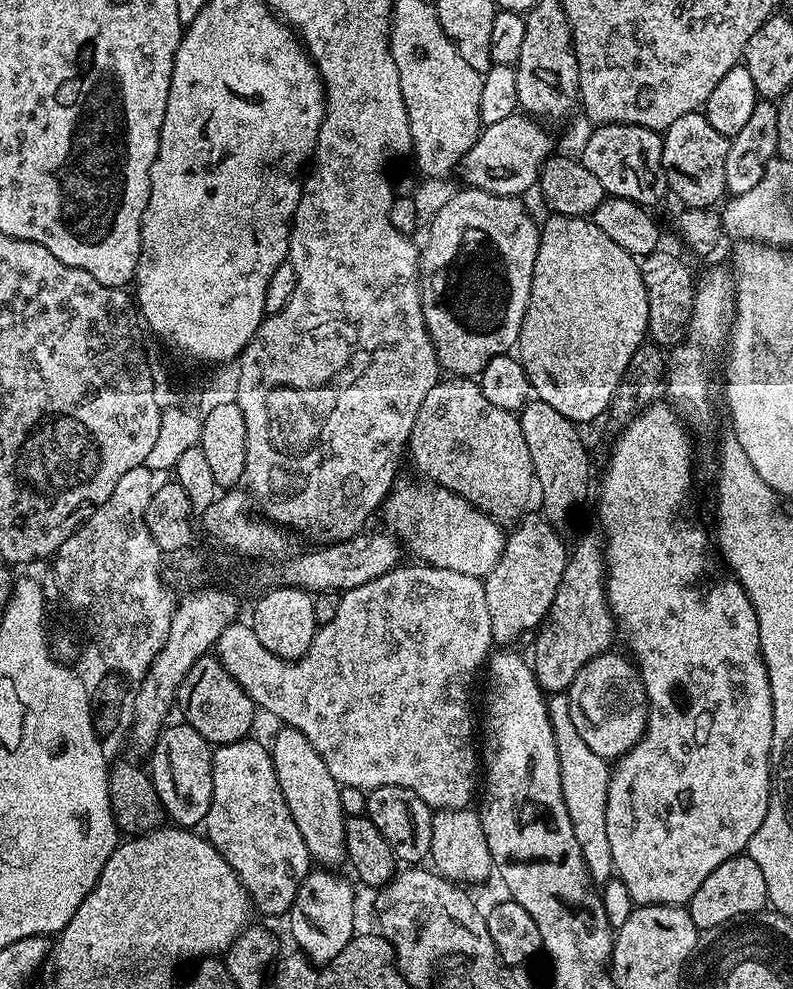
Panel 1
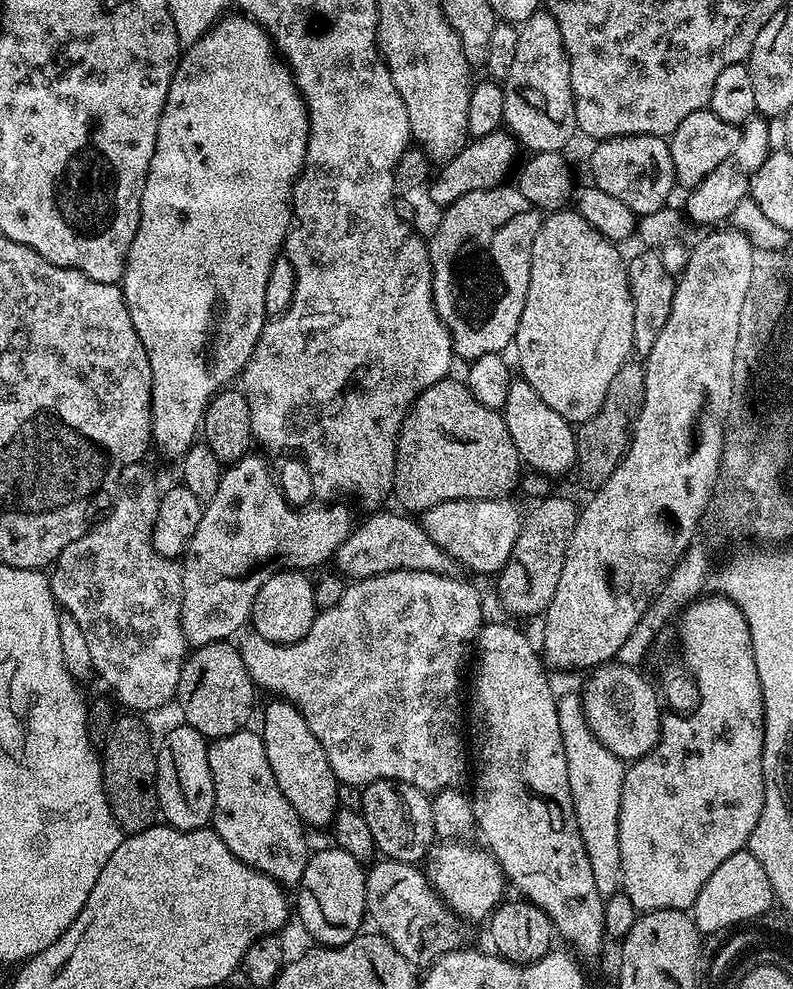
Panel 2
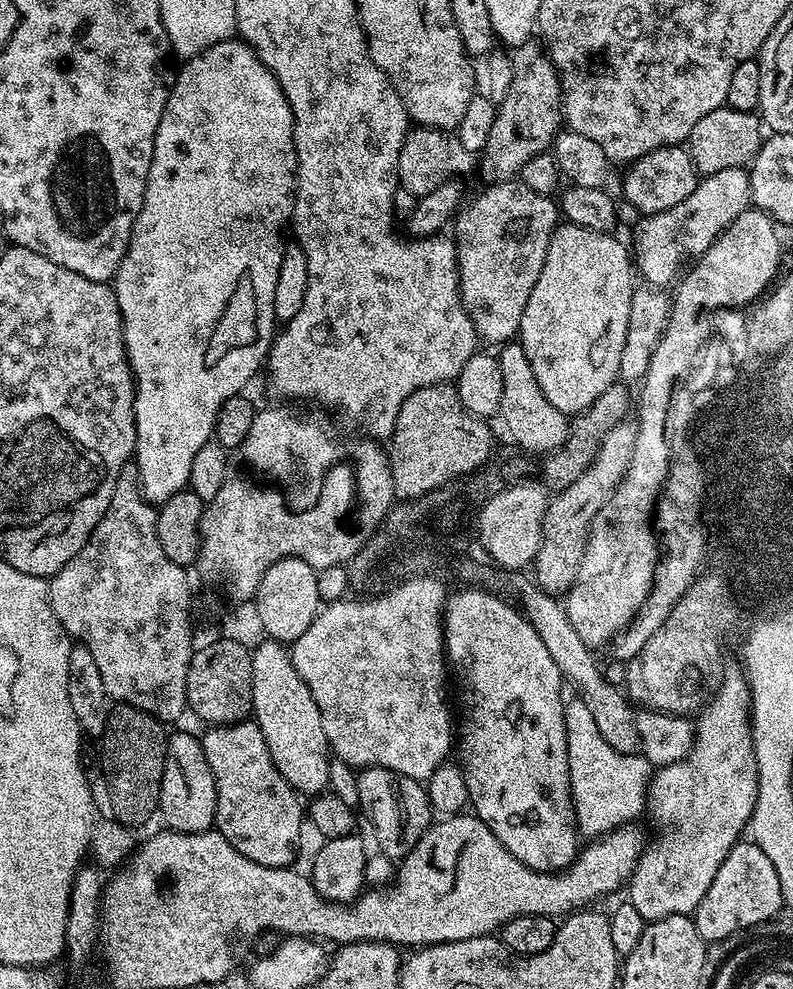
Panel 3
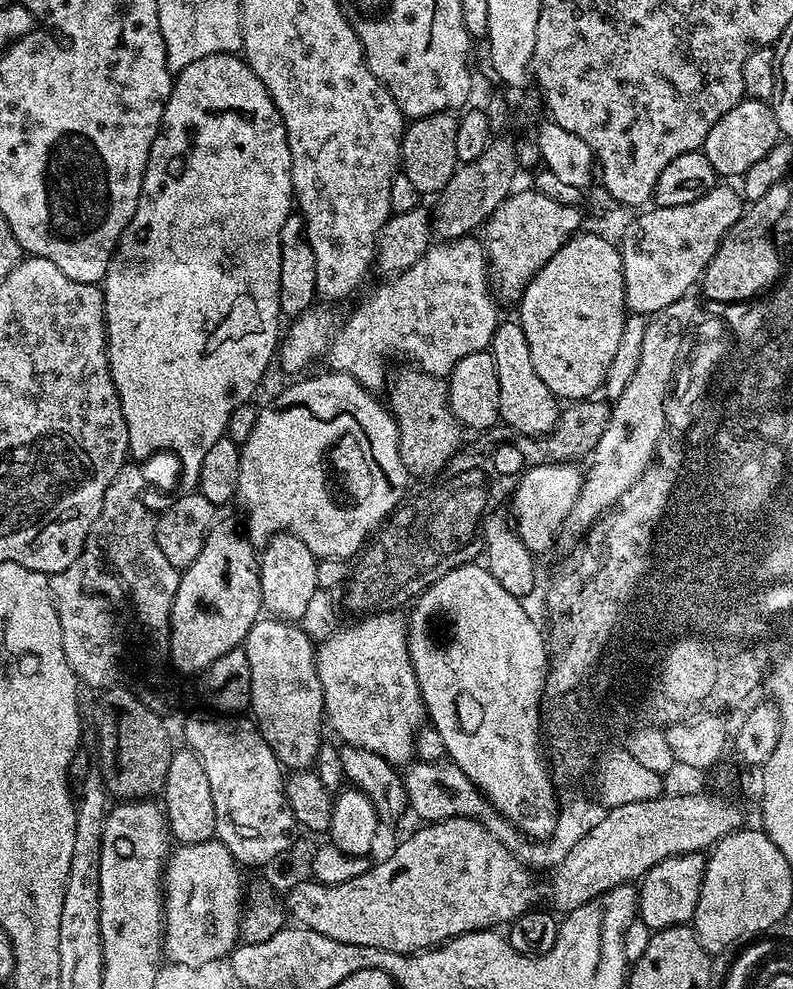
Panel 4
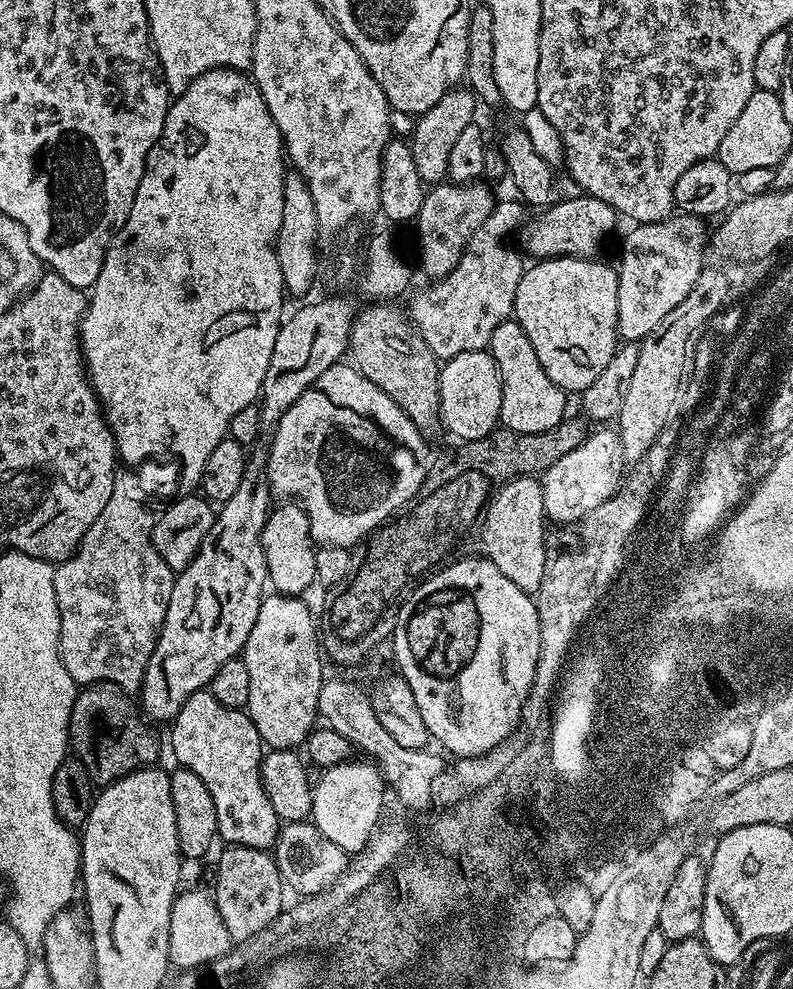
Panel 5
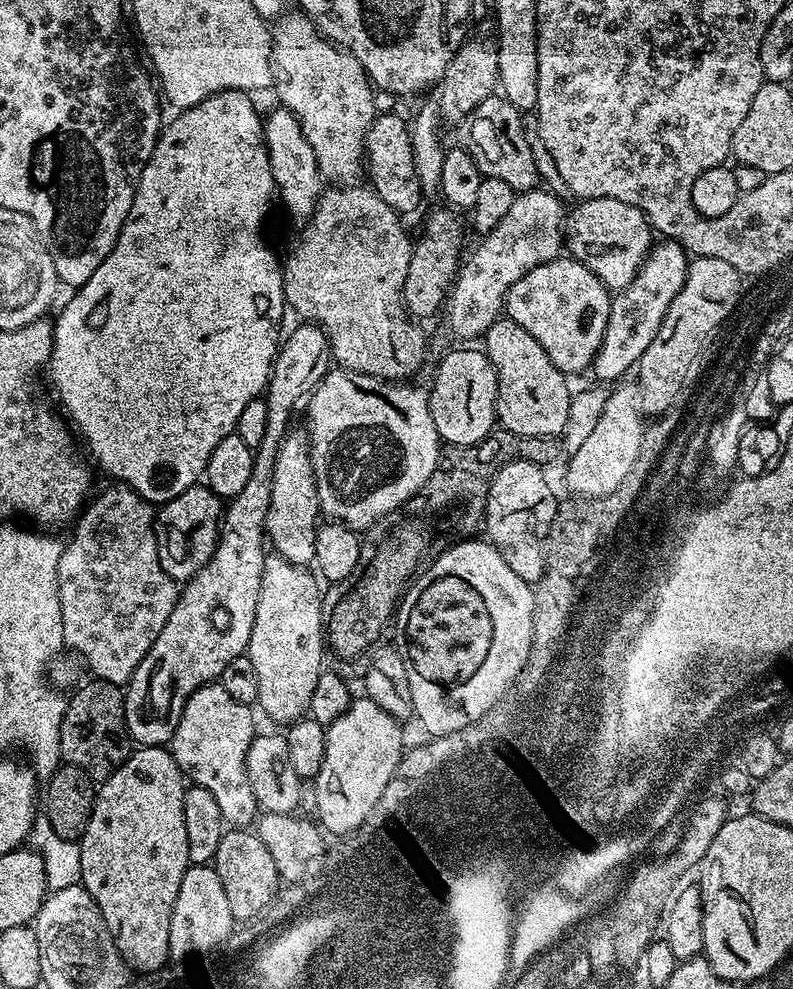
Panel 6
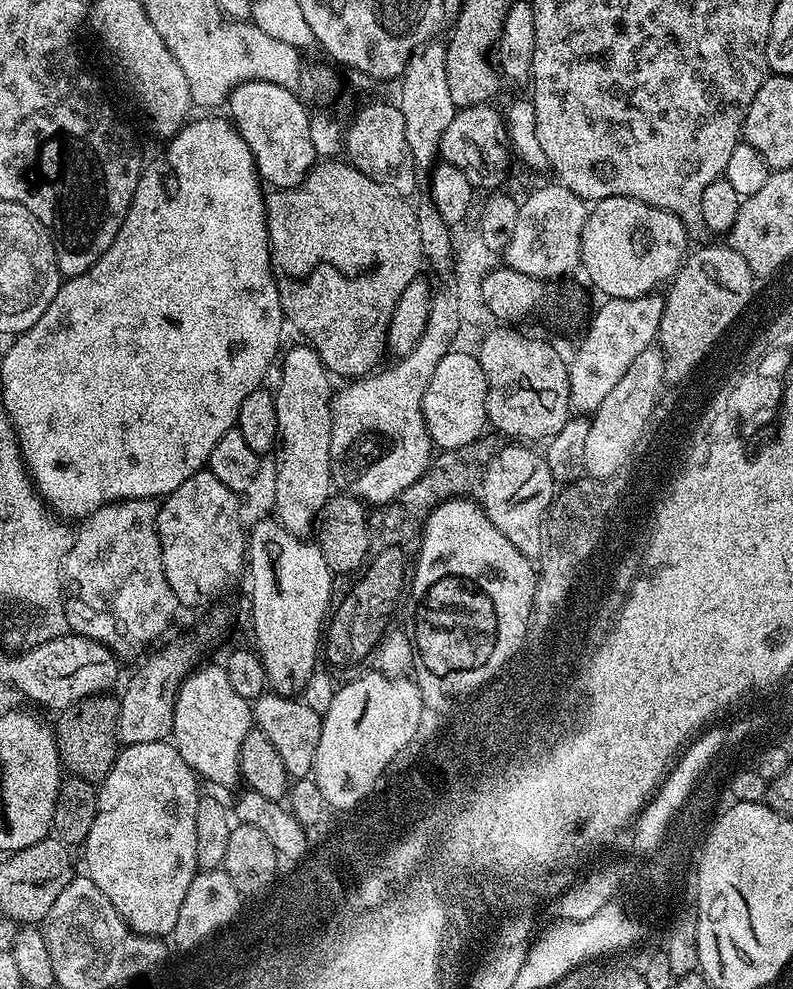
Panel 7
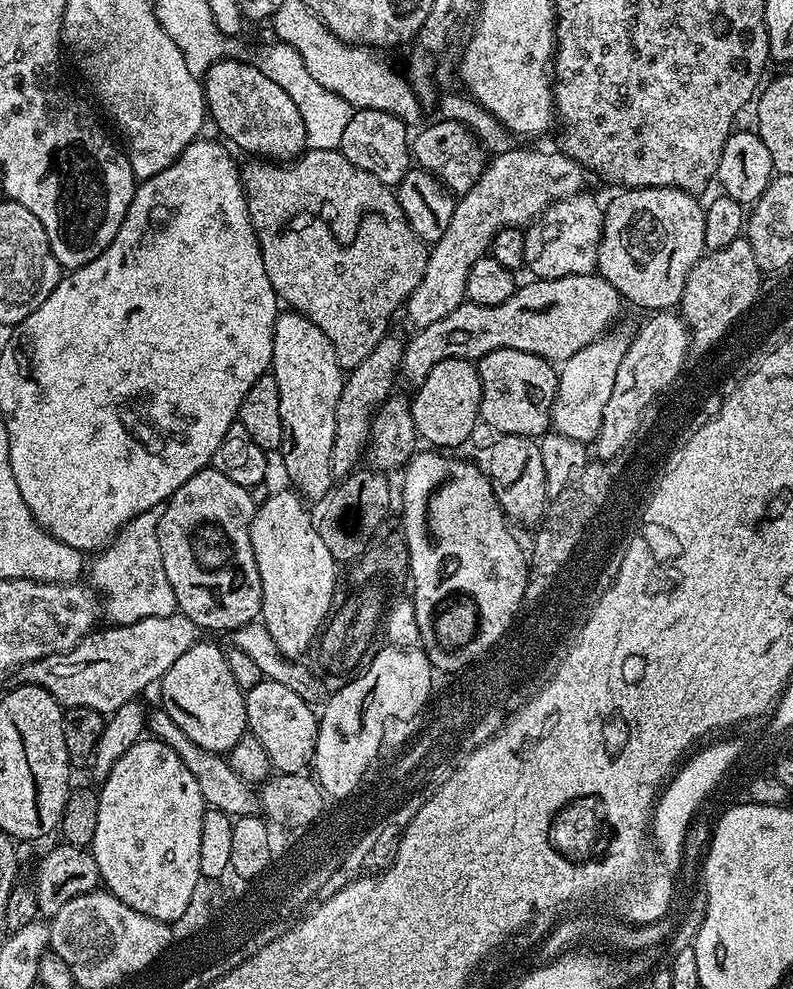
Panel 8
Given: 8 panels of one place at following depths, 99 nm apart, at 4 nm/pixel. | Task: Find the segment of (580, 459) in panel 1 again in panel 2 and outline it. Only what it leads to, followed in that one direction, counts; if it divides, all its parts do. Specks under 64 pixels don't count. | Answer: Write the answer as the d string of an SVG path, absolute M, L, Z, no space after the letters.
M523 378L513 379L510 394L506 394L502 415L506 430L510 430L510 438L514 438L514 446L521 461L527 467L529 464L533 473L555 478L576 468L576 428L566 418L562 418L562 414L550 410L550 406L538 398L538 390L534 390L530 382Z

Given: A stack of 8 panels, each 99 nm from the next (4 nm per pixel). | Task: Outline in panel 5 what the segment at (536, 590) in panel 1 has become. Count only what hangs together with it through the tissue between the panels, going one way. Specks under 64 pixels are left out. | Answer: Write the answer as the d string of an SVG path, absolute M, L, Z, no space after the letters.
M705 266L698 274L698 282L694 282L694 290L650 330L650 334L645 340L639 341L638 362L634 369L634 374L630 378L630 386L626 390L626 398L622 401L622 410L618 417L618 431L620 434L620 445L624 451L625 461L635 462L644 457L646 450L658 438L658 434L663 430L668 421L671 421L676 410L676 399L679 394L679 386L686 378L686 362L689 360L689 344L692 341L693 333L699 331L700 324L704 317L711 315L712 310L720 304L724 298L723 276L715 272L710 266Z

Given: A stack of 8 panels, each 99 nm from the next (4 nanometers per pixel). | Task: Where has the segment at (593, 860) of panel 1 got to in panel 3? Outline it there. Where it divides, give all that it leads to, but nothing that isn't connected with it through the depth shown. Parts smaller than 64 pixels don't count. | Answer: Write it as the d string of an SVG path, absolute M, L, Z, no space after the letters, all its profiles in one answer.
M572 698L564 705L564 721L566 722L566 750L568 751L568 761L570 762L570 786L572 787L572 809L576 811L576 826L581 837L588 836L587 838L599 838L608 835L608 833L621 828L624 824L633 823L637 818L636 815L641 815L645 809L646 801L648 799L648 784L652 781L652 774L654 765L648 761L642 754L620 753L610 743L606 742L602 734L598 732L597 723L594 722L593 715L589 713L589 709L585 703L580 699Z

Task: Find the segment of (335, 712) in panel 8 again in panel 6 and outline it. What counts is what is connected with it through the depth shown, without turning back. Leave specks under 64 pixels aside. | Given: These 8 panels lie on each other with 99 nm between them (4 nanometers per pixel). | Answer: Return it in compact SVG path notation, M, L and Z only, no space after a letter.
M367 698L353 699L351 704L324 733L324 757L317 770L316 812L331 832L360 825L360 816L372 807L378 789L384 788L386 773L405 740L401 721Z

